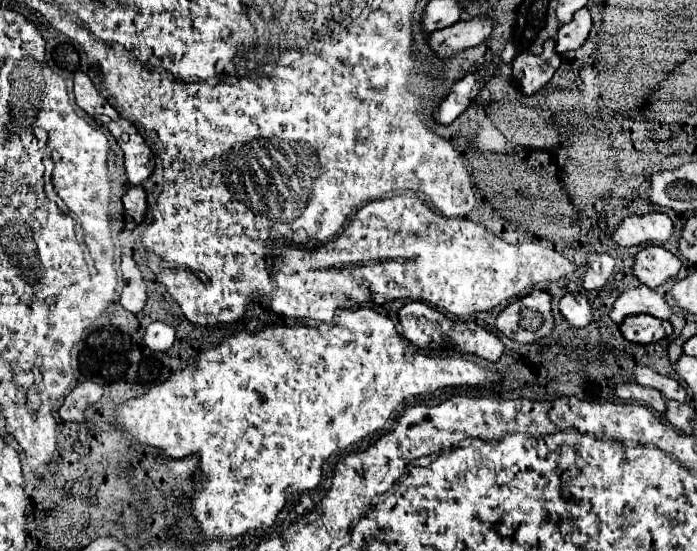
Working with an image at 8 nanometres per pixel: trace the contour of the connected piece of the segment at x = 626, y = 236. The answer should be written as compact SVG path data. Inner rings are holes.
M649 212L643 216L627 216L611 234L619 246L649 246L665 244L673 234L673 222L667 214Z

